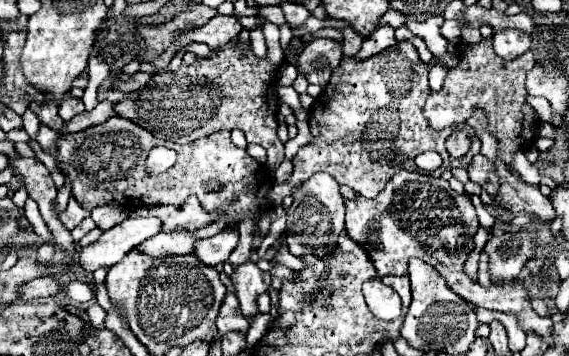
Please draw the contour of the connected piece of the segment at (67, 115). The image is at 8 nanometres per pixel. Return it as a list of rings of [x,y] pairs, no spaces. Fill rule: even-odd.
[[[70,96],[70,98],[64,98],[62,100],[62,104],[60,104],[60,118],[64,122],[70,122],[80,112],[84,112],[84,104],[82,104],[80,98],[72,98]]]

